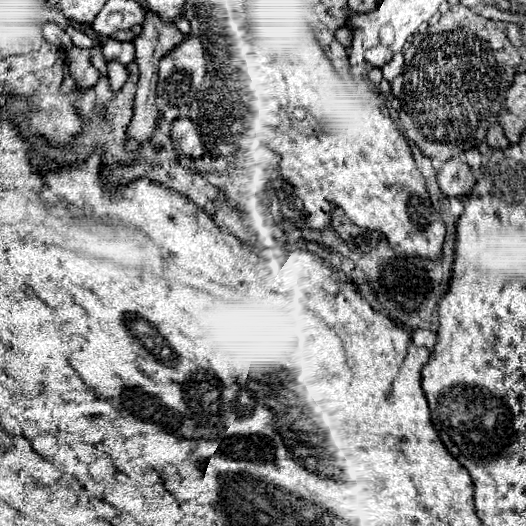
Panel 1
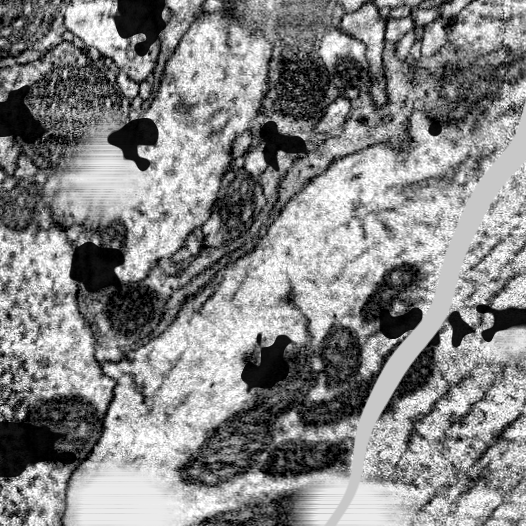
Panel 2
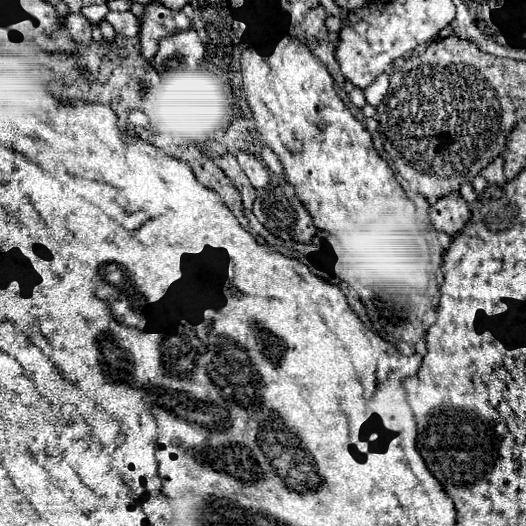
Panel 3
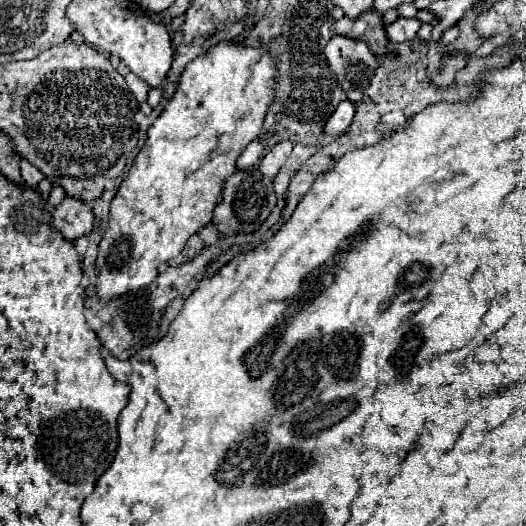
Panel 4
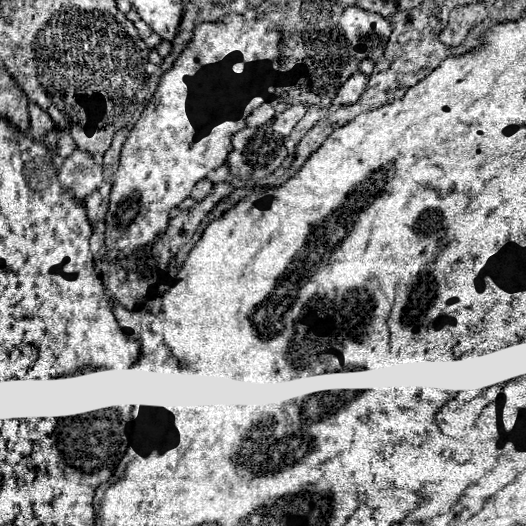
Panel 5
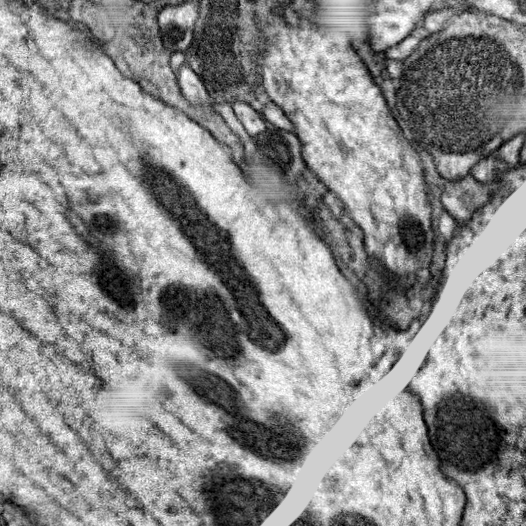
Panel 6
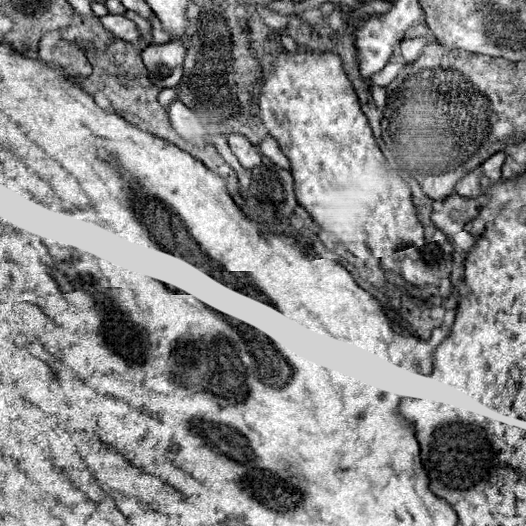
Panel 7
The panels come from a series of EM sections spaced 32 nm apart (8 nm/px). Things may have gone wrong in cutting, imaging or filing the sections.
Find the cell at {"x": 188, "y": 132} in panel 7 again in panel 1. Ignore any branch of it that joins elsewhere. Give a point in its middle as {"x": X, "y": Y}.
{"x": 187, "y": 136}

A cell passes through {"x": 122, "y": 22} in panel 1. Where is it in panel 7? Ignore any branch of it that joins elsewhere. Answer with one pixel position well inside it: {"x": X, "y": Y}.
{"x": 131, "y": 0}

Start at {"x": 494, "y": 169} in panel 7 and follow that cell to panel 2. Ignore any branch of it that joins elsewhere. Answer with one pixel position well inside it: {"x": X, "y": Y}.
{"x": 24, "y": 169}

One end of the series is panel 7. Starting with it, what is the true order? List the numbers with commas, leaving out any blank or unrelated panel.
7, 6, 5, 4, 3, 2, 1

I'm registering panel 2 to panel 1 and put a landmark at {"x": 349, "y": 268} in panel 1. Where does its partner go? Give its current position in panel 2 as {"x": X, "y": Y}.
{"x": 188, "y": 292}

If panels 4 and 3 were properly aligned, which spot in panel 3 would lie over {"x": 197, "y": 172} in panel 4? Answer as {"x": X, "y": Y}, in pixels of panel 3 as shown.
{"x": 325, "y": 179}

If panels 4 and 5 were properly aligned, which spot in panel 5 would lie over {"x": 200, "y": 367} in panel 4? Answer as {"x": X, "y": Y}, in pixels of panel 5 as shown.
{"x": 211, "y": 322}

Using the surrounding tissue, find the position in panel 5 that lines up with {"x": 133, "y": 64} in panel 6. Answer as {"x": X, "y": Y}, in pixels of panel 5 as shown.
{"x": 415, "y": 69}

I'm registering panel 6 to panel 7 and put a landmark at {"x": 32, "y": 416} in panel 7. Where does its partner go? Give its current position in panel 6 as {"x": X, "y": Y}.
{"x": 31, "y": 345}

